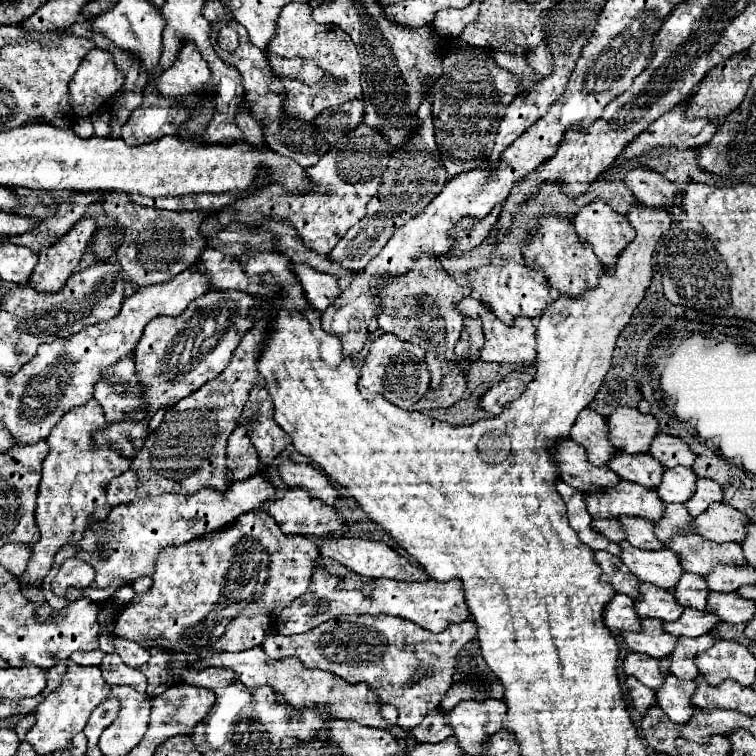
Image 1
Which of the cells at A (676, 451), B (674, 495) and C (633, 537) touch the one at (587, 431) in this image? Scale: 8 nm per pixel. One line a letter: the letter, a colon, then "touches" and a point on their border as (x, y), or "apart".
A: apart
B: apart
C: apart

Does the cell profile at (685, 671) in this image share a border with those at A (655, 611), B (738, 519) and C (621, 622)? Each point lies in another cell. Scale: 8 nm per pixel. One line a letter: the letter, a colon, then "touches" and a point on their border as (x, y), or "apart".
A: apart
B: apart
C: apart

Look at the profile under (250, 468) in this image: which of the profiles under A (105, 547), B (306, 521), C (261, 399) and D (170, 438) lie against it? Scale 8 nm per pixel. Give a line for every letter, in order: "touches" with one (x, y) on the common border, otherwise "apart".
A: touches (245, 479)
B: apart
C: touches (251, 443)
D: touches (226, 446)

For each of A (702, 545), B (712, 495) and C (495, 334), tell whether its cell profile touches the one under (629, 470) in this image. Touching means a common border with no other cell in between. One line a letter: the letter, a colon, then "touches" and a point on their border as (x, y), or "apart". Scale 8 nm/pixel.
A: apart
B: apart
C: apart

